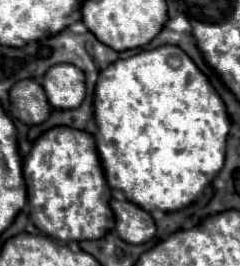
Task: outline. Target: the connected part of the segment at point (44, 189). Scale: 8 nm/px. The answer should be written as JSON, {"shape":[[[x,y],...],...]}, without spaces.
{"shape":[[[52,127],[34,141],[22,173],[28,187],[30,219],[44,235],[68,243],[100,239],[114,229],[110,187],[102,175],[96,141],[90,133],[72,127]]]}

